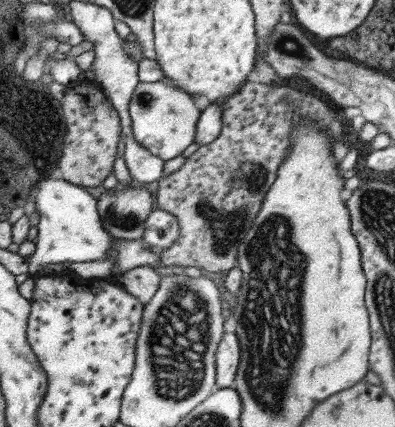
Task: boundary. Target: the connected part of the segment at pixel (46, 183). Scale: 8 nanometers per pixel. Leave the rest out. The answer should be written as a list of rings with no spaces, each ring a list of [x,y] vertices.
[[[42,176],[33,185],[34,209],[38,214],[35,251],[27,258],[27,274],[35,277],[47,263],[59,264],[62,261],[80,263],[80,261],[96,261],[109,259],[114,262],[114,255],[110,254],[110,246],[114,238],[100,223],[97,214],[96,200],[81,186],[68,183],[63,179],[51,179]]]

